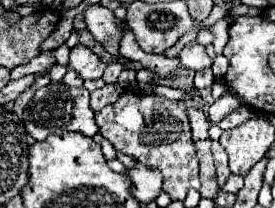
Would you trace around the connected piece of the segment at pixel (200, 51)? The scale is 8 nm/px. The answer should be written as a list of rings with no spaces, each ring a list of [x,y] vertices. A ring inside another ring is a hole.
[[[187,44],[187,46],[181,50],[179,60],[181,60],[181,64],[183,64],[185,68],[195,70],[195,72],[197,72],[197,70],[207,70],[207,68],[211,68],[211,64],[213,64],[213,60],[211,60],[209,54],[205,52],[205,48],[199,46],[199,44]]]

